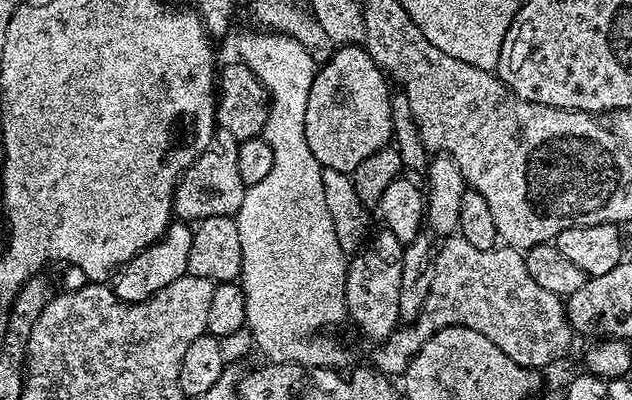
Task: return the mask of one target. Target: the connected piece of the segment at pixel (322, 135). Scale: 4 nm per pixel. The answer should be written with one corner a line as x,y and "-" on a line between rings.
340,46
334,51
336,54
328,60
327,63
320,65
315,72
313,80
313,88
309,88
309,104
305,108
305,140
309,140
309,152
313,152
313,156
317,156
317,160
322,164
324,169
333,168
345,174
352,174
357,168
357,164
361,164
361,160
366,160
368,156
373,156
373,152
377,152
381,148
385,148
393,138
391,128
391,96
392,87
389,85
389,79
384,74
375,61
369,56
369,52
362,46

